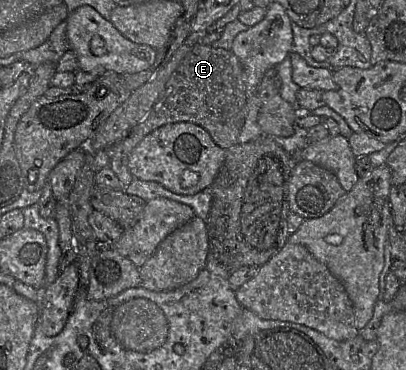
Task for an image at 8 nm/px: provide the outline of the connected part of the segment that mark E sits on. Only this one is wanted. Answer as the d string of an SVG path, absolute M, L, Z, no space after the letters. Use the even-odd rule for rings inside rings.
M195 44L171 74L148 115L125 139L114 145L109 167L120 180L122 188L127 187L134 178L128 169L131 151L146 135L168 123L197 124L208 131L219 147L227 150L239 144L238 136L246 118L246 101L243 66L236 55L231 50Z

